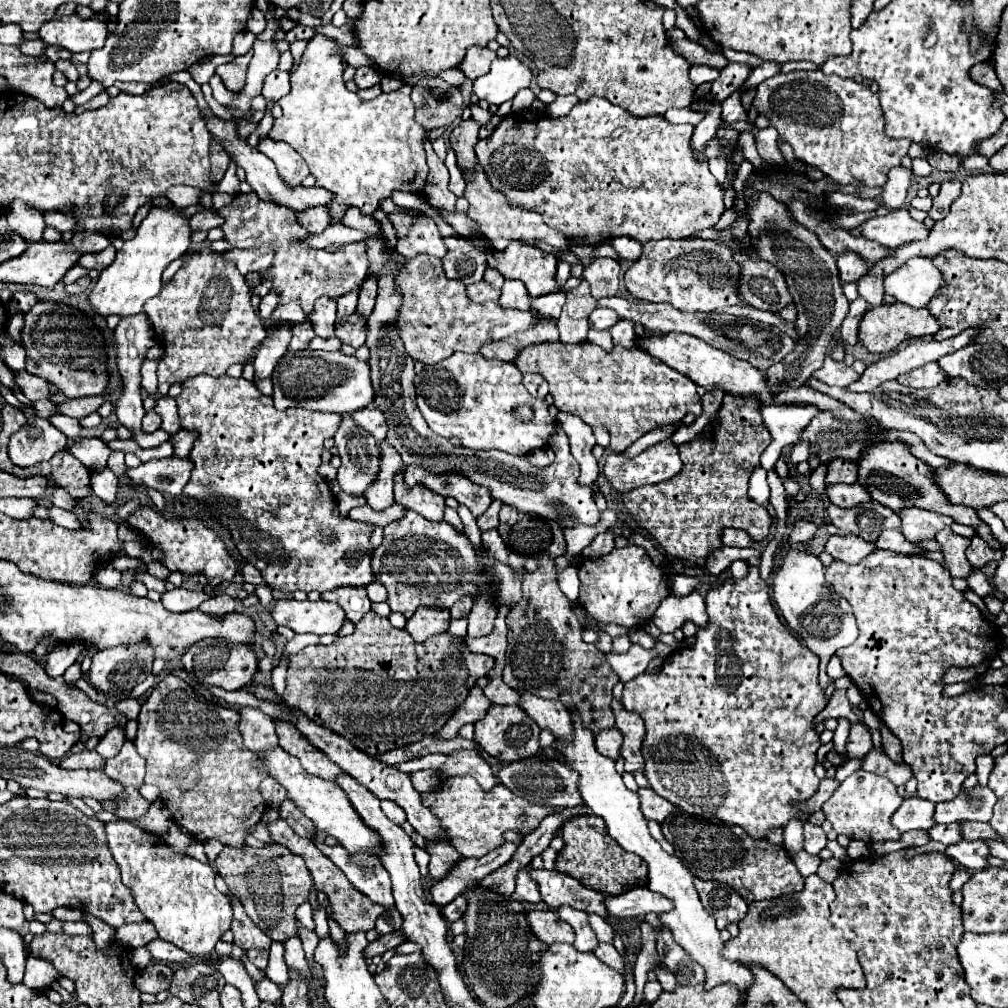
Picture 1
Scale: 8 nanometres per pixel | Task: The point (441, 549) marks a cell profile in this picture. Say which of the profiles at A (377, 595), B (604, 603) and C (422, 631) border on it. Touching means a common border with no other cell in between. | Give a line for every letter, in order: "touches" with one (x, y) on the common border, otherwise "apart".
A: touches (384, 586)
B: apart
C: touches (428, 606)

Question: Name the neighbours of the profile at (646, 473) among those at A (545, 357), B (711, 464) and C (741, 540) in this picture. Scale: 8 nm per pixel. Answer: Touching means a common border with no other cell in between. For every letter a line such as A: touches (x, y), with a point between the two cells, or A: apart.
A: touches (615, 452)
B: touches (663, 480)
C: apart

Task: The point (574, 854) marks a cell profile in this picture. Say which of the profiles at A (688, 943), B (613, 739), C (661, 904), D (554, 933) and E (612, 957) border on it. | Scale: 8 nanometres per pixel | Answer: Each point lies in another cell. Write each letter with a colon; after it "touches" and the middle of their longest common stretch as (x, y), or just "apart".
A: touches (638, 856)
B: apart
C: touches (626, 891)
D: apart
E: apart

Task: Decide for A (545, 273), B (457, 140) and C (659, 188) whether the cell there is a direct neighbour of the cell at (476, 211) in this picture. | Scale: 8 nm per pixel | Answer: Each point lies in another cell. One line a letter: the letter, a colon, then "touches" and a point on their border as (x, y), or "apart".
A: touches (512, 241)
B: touches (469, 167)
C: touches (520, 207)

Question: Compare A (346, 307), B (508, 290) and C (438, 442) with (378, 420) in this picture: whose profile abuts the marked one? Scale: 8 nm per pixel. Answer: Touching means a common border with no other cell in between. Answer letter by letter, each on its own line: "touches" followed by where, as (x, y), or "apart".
A: apart
B: apart
C: touches (386, 419)

